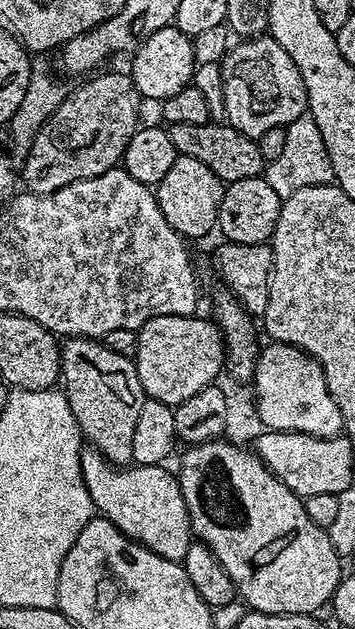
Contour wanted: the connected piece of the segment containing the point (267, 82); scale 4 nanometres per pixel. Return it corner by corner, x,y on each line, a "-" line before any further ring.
270,34
244,38
232,46
223,58
223,84
225,85
226,122
250,139
258,140
269,129
287,127
308,114
307,90
293,57
277,45

